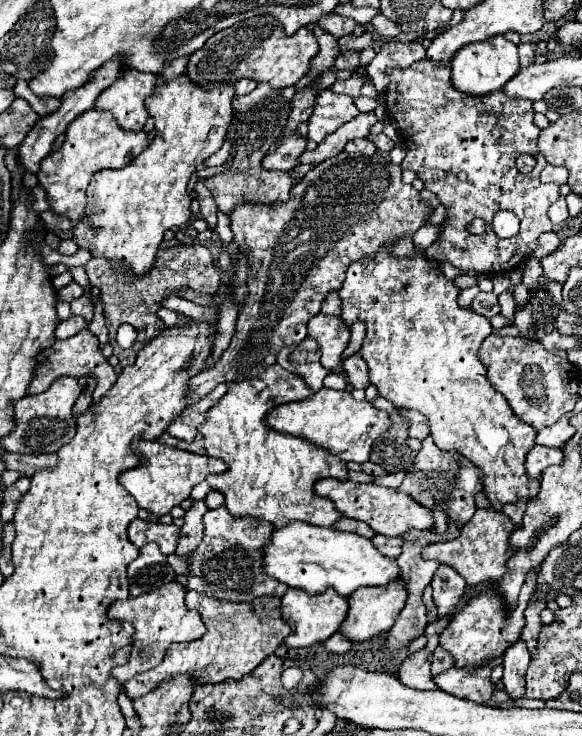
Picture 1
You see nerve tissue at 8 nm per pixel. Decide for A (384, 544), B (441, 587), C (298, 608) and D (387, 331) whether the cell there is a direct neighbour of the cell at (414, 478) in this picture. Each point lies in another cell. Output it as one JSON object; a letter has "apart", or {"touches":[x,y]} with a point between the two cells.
{"A":"apart","B":"apart","C":"apart","D":{"touches":[463,455]}}

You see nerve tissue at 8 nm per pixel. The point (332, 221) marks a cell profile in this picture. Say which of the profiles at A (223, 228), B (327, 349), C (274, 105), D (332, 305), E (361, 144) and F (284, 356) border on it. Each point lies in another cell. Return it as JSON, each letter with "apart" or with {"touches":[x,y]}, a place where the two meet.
{"A":{"touches":[229,228]},"B":{"touches":[308,321]},"C":{"touches":[263,203]},"D":{"touches":[325,298]},"E":{"touches":[358,153]},"F":{"touches":[288,344]}}

